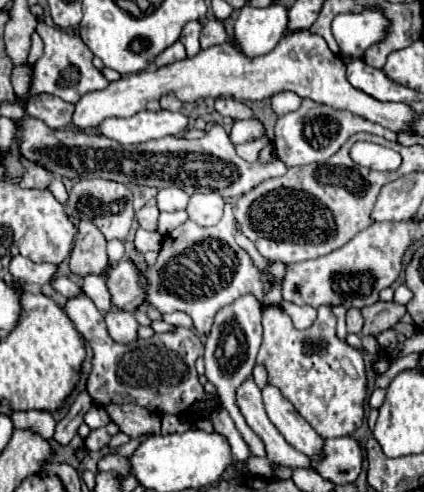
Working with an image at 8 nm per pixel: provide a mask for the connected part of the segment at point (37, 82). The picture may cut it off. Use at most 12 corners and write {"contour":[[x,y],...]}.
{"contour":[[38,22],[44,56],[32,66],[30,96],[76,104],[106,88],[80,36]]}

